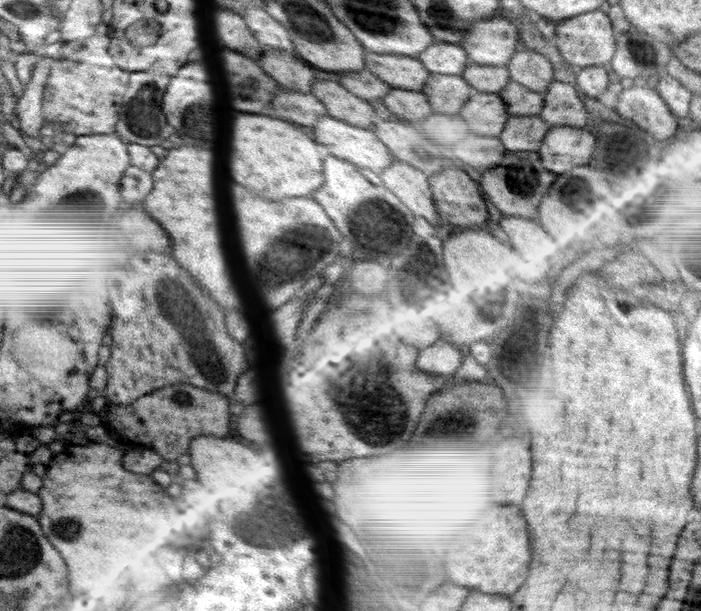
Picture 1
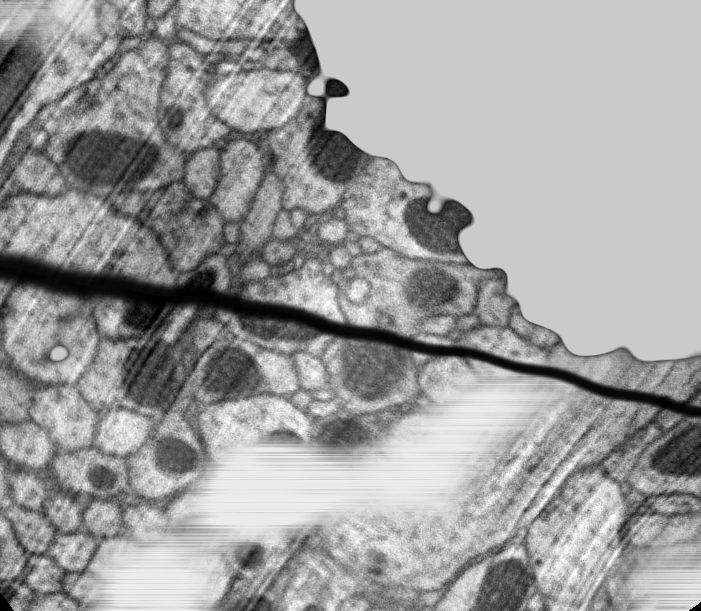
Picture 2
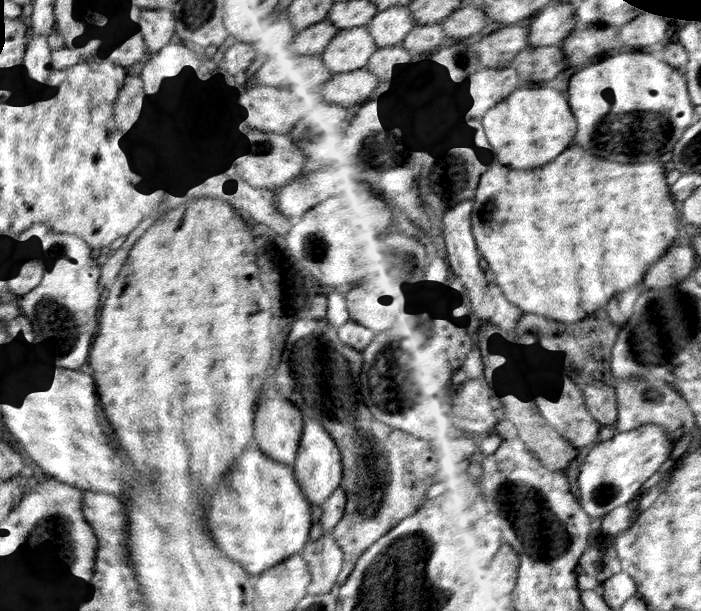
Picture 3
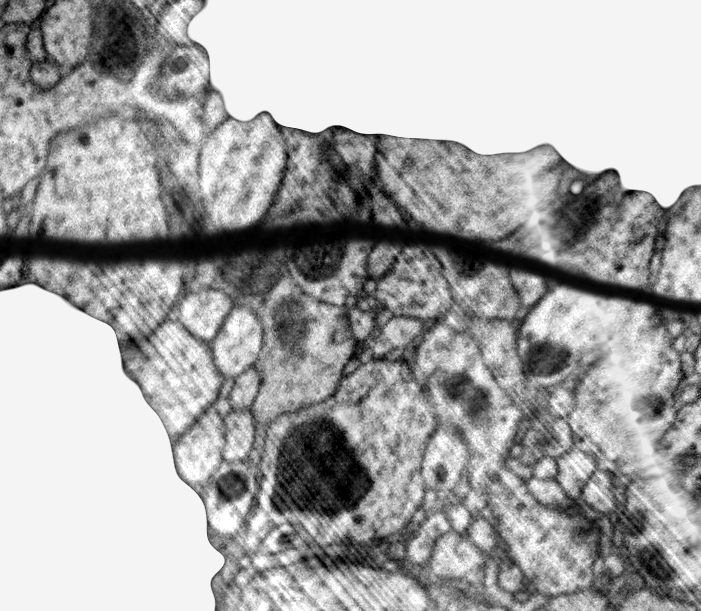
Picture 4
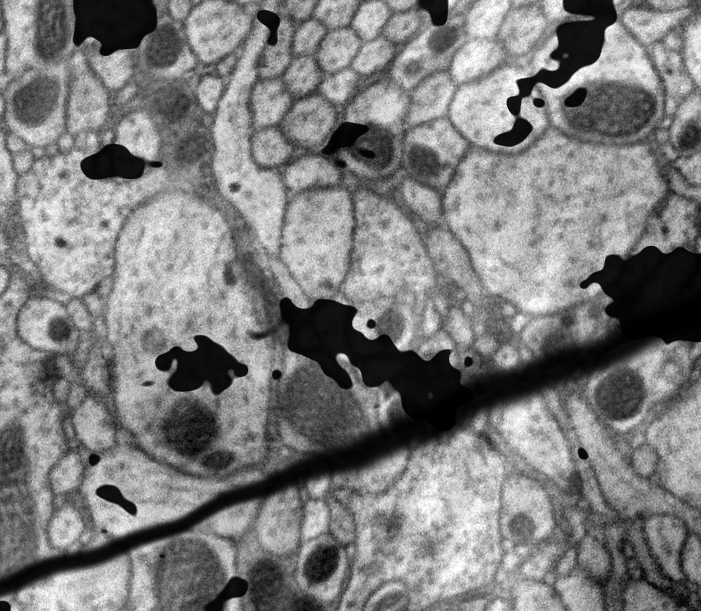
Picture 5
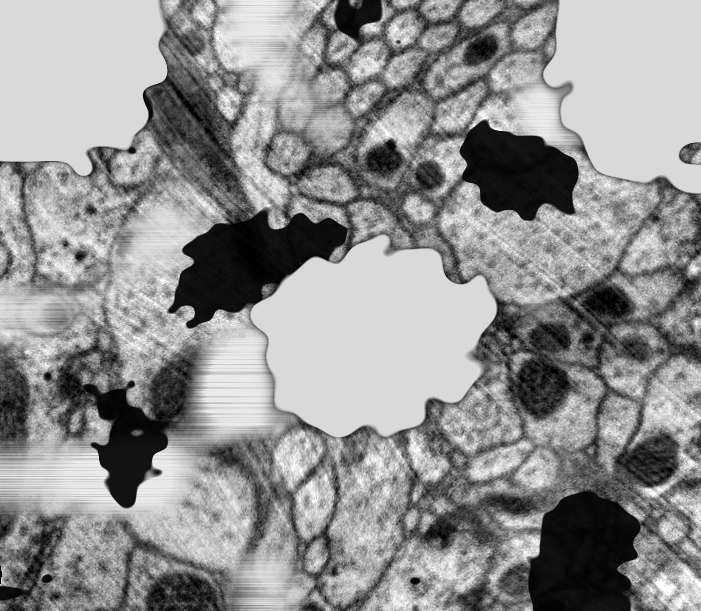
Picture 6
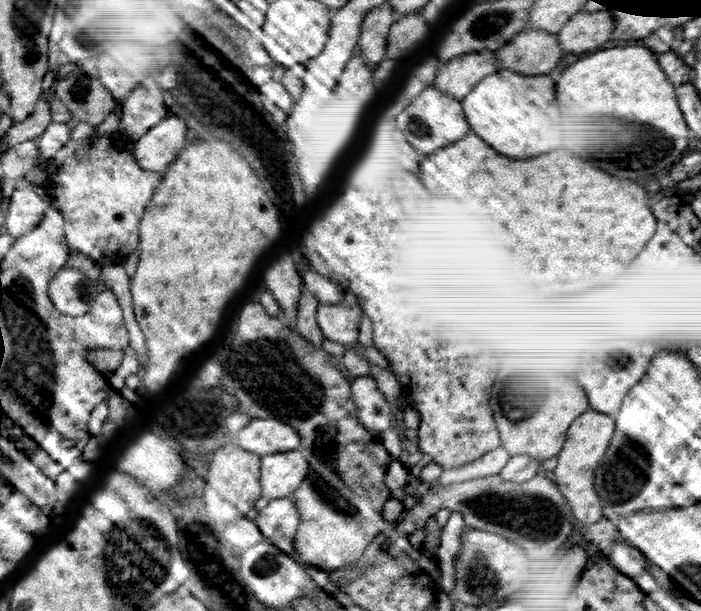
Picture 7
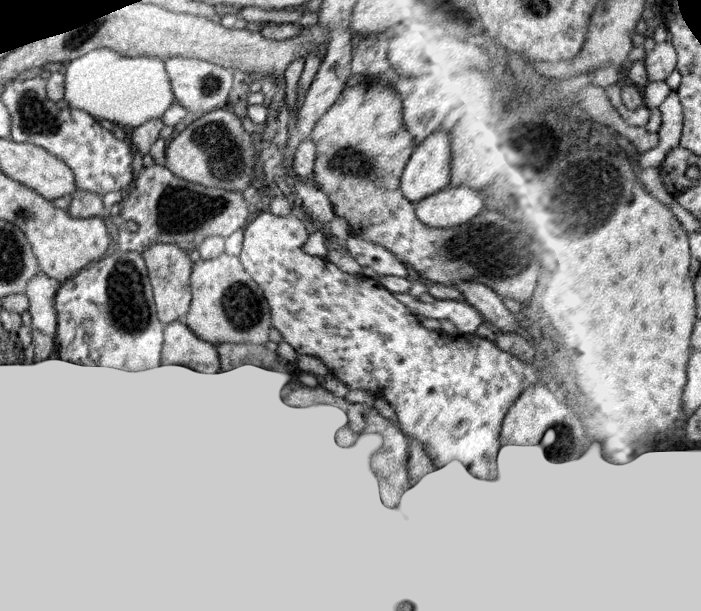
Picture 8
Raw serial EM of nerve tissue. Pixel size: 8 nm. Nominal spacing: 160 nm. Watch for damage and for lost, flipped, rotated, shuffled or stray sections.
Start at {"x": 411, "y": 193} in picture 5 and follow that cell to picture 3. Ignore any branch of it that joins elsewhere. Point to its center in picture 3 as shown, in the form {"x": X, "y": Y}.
{"x": 490, "y": 303}

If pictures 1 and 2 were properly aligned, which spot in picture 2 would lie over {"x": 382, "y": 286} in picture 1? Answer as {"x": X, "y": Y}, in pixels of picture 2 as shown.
{"x": 207, "y": 341}

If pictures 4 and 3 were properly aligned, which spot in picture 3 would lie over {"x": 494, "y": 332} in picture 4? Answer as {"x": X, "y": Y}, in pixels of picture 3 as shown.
{"x": 564, "y": 458}

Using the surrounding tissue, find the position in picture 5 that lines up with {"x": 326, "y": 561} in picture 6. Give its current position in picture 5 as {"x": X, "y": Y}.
{"x": 329, "y": 491}

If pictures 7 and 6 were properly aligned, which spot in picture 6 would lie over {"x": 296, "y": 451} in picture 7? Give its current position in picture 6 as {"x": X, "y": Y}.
{"x": 326, "y": 474}

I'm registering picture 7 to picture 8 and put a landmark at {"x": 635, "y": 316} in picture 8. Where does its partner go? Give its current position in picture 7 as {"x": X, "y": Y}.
{"x": 201, "y": 245}

